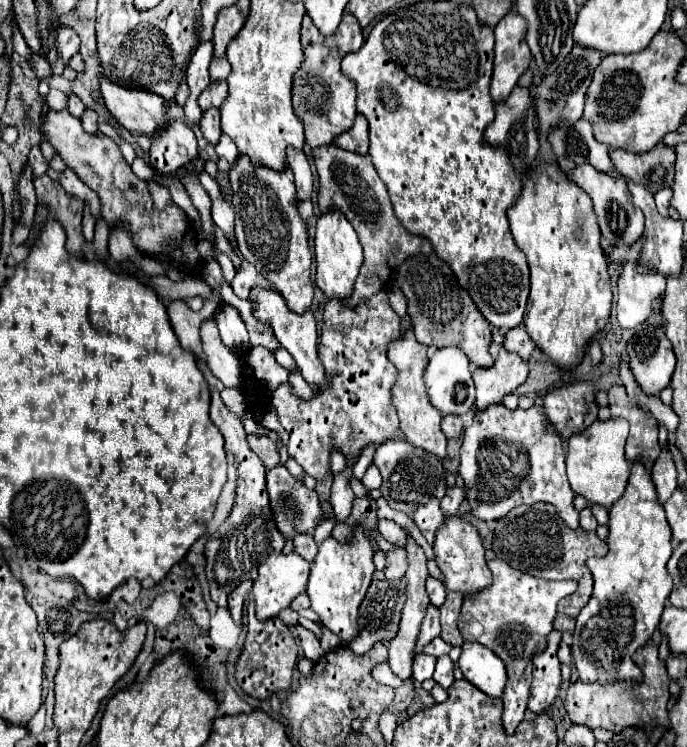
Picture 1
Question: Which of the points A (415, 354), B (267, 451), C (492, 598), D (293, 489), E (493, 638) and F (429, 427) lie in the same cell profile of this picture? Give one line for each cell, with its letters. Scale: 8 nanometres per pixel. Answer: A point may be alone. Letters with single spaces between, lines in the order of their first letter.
A F
B
C E
D

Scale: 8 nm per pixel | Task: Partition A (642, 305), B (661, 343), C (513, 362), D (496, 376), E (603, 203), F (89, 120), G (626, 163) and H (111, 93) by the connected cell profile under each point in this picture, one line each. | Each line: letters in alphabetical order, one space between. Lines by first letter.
A
B
C D
E
F
G
H

